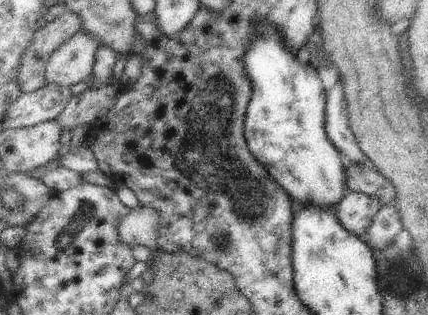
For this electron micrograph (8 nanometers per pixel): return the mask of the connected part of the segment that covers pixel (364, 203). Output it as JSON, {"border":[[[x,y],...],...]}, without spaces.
{"border":[[[350,191],[346,200],[339,206],[338,216],[342,224],[350,230],[350,234],[362,237],[366,236],[380,207],[381,202],[376,196]]]}

